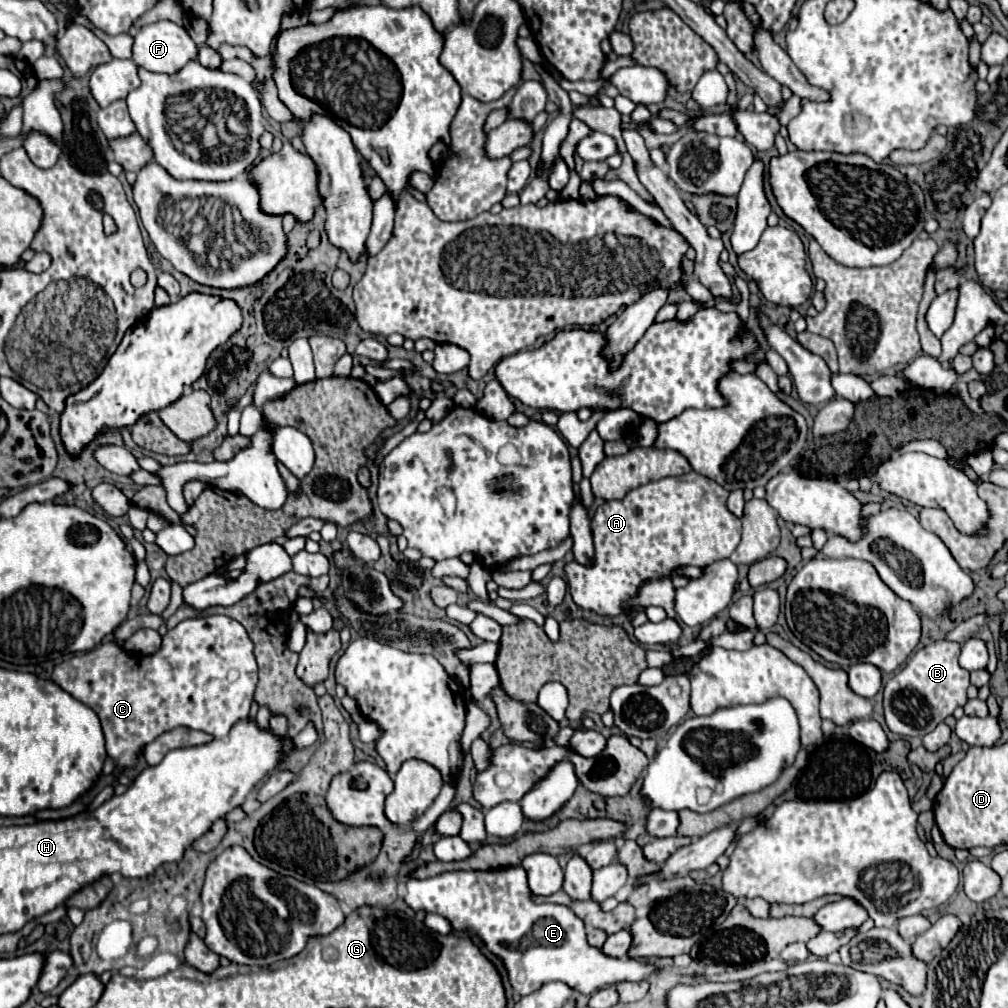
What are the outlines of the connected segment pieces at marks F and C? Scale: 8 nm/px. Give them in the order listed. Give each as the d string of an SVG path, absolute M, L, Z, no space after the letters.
M172 21L142 27L134 37L134 63L156 73L178 73L188 61L198 59L198 47L188 31Z
M202 615L184 619L174 629L170 629L162 637L162 645L154 655L142 655L138 661L138 657L128 657L122 647L110 641L56 665L52 681L98 715L106 737L106 751L114 765L126 771L138 763L140 751L150 741L180 725L206 731L216 739L226 739L230 729L250 713L254 689L258 683L258 669L252 649L254 645L238 621L226 615Z

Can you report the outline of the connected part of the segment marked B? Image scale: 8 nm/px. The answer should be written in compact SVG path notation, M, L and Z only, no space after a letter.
M936 641L912 655L912 659L884 685L884 715L890 731L902 737L924 737L934 731L956 707L966 705L966 689L970 685L968 671L958 665L960 645Z

